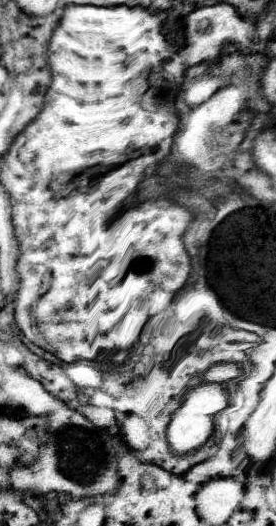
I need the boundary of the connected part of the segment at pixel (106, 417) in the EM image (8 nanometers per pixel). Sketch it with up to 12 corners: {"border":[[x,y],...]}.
{"border":[[68,401],[100,429],[116,423],[112,409]]}

